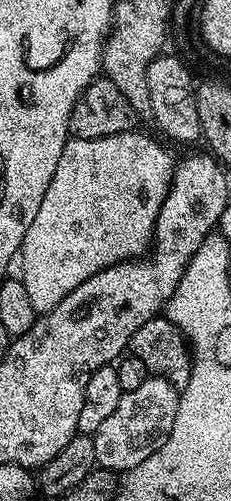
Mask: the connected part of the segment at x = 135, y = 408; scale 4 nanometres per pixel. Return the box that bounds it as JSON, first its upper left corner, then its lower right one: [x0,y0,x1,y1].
[92,375,179,471]

